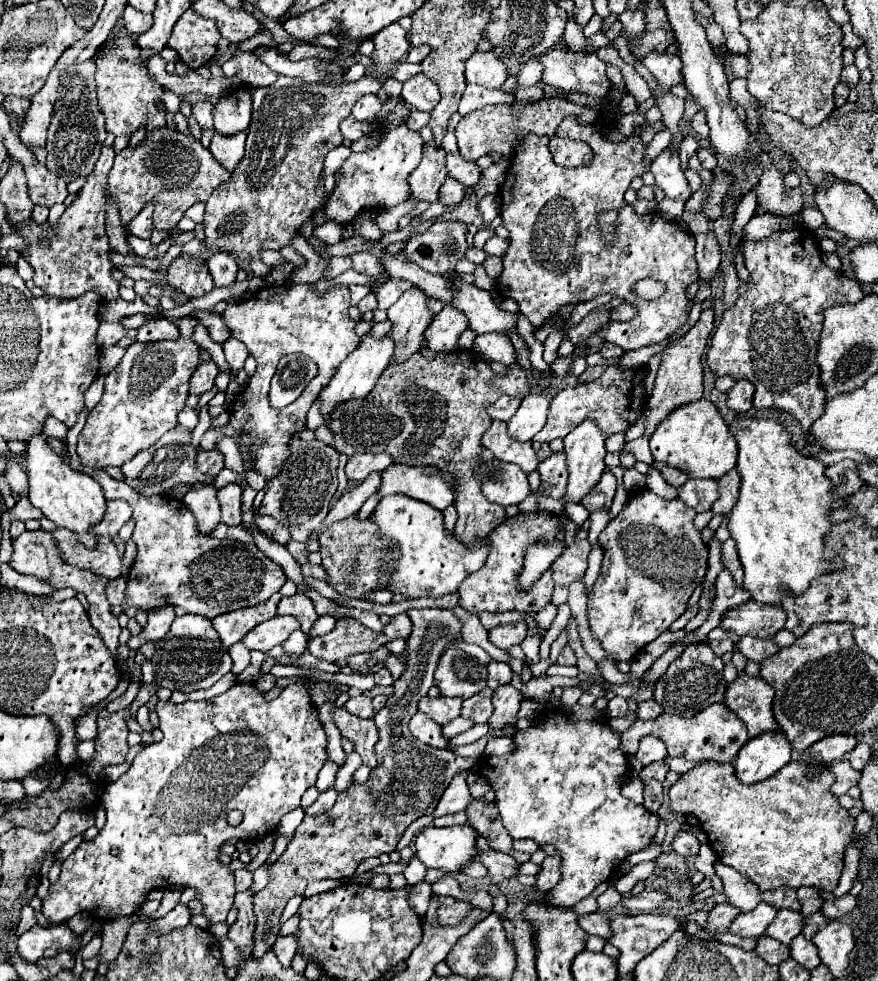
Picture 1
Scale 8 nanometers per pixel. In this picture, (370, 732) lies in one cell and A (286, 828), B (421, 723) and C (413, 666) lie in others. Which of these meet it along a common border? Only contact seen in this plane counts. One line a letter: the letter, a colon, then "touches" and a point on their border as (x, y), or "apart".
A: apart
B: apart
C: touches (375, 743)

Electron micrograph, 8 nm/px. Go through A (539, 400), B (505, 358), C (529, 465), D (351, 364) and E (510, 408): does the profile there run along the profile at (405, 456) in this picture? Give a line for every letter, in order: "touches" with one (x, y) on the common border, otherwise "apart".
A: touches (528, 394)
B: touches (481, 354)
C: touches (483, 434)
D: touches (359, 397)
E: touches (496, 400)

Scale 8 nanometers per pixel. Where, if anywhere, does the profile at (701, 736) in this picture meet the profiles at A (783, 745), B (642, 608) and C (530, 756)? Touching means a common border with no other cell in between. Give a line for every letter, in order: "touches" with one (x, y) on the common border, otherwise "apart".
A: touches (739, 750)
B: apart
C: touches (621, 748)

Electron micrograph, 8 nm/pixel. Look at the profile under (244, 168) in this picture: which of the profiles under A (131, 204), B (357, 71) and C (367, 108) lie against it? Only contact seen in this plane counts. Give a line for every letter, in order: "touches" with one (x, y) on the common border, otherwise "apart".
A: touches (217, 185)
B: touches (349, 82)
C: touches (360, 98)

